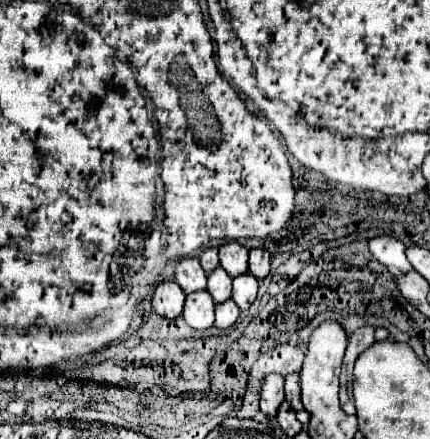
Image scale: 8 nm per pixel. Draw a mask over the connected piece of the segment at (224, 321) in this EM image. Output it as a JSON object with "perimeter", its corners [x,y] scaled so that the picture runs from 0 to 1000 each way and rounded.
{"perimeter":[[[526,683],[516,692],[502,692],[502,747],[535,747],[558,715],[558,702],[544,692],[544,683]]]}

